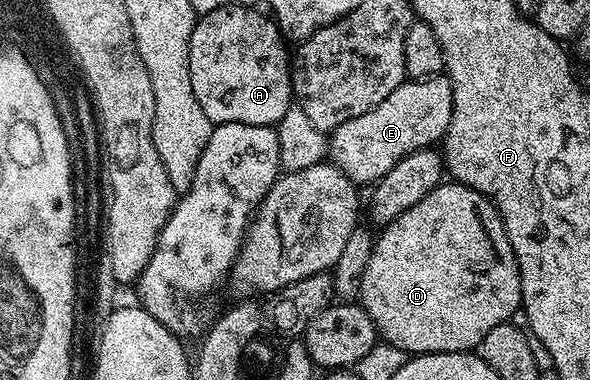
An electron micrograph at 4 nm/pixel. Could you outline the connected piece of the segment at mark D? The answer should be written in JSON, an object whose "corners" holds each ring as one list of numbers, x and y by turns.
{"corners":[[447,180,433,192,429,192,409,212,401,212,397,220,393,220,389,225,382,227,378,231,375,239,375,247,369,256,369,268,365,268,365,276,359,285,358,301,373,320,378,337,384,343,403,349,409,356,420,354,461,354,474,351,485,340,485,336,491,329,497,328,497,324,512,321,520,313,523,297,521,296,521,276,519,275,519,265,513,252,513,244,509,244,509,236,505,232,505,224,501,220,498,208,490,202,481,192,469,188,465,184,454,180]]}

